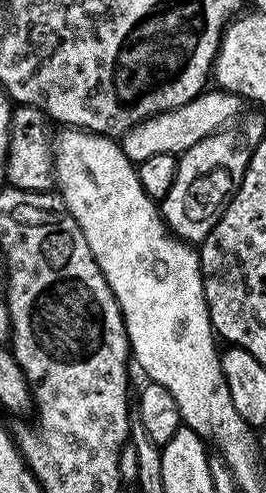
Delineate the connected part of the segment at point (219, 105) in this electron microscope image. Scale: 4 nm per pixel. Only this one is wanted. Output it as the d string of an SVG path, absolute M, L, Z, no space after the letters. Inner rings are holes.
M204 90L197 98L185 102L185 106L168 112L158 112L156 116L151 116L148 120L133 126L121 138L123 153L133 162L153 158L153 154L175 156L189 151L193 146L197 146L197 142L209 138L220 128L228 127L244 111L244 101L233 92L211 91Z

